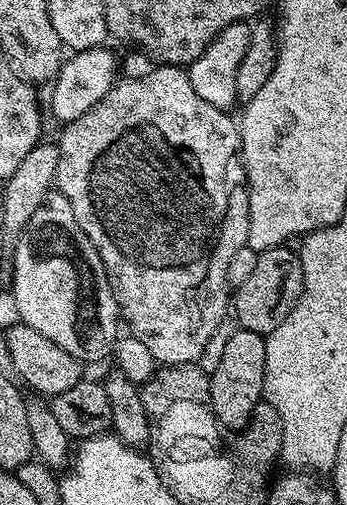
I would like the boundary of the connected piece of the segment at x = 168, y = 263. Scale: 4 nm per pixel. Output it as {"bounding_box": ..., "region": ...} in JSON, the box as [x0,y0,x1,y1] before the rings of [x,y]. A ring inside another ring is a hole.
{"bounding_box":[54,64,249,367],"region":[[[159,64],[154,68],[156,70],[151,70],[140,78],[127,78],[124,82],[123,79],[116,81],[110,92],[96,106],[89,108],[89,112],[85,112],[77,120],[68,122],[62,127],[63,135],[57,138],[59,159],[54,189],[63,194],[65,200],[69,200],[69,204],[73,204],[73,216],[77,216],[77,224],[81,224],[81,232],[85,232],[93,248],[97,248],[126,329],[153,352],[156,363],[166,367],[180,366],[186,362],[198,363],[210,337],[219,326],[224,325],[226,318],[223,317],[229,314],[227,285],[229,264],[233,261],[236,252],[247,245],[249,196],[236,119],[234,117],[231,119],[232,115],[228,111],[213,108],[213,104],[201,100],[201,96],[193,92],[193,84],[189,84],[189,76],[184,67]]]}

